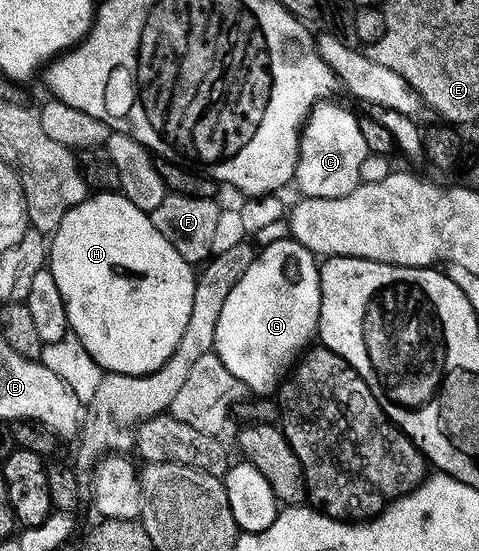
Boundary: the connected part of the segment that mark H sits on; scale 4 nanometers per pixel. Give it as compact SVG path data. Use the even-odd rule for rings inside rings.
M97 191L86 197L83 203L71 207L67 215L63 215L63 223L59 223L56 233L52 234L48 247L47 268L55 277L55 284L59 287L63 303L66 305L72 336L77 337L79 343L83 343L83 347L87 347L91 359L95 359L95 363L99 363L105 373L147 375L163 367L163 363L171 359L175 347L179 347L179 339L183 339L183 331L187 331L191 299L195 295L195 269L183 259L183 255L179 255L179 251L175 251L175 247L171 247L171 243L167 243L167 239L163 239L163 235L159 235L159 231L155 231L155 223L150 214L139 211L139 207L135 207L135 203L131 203L131 199L127 199L120 191Z

